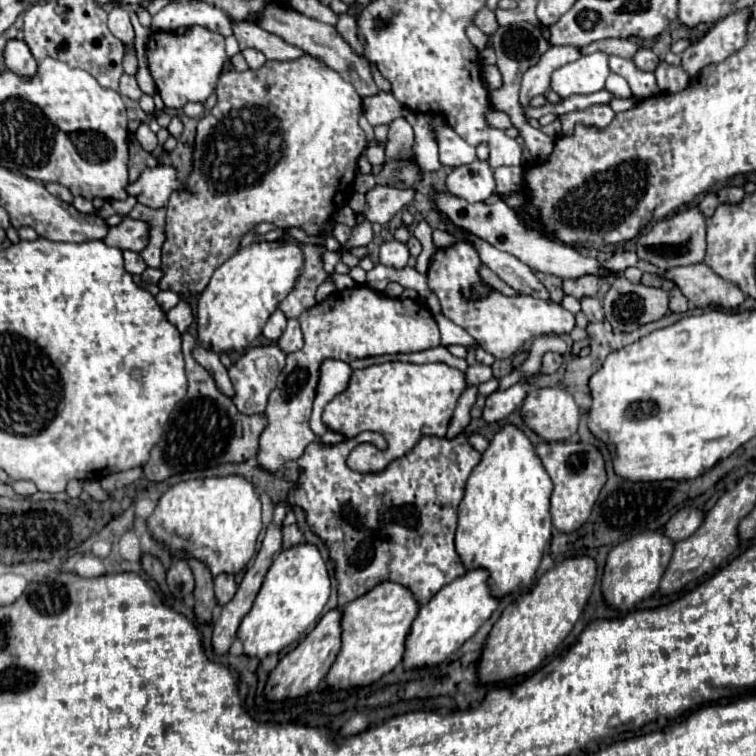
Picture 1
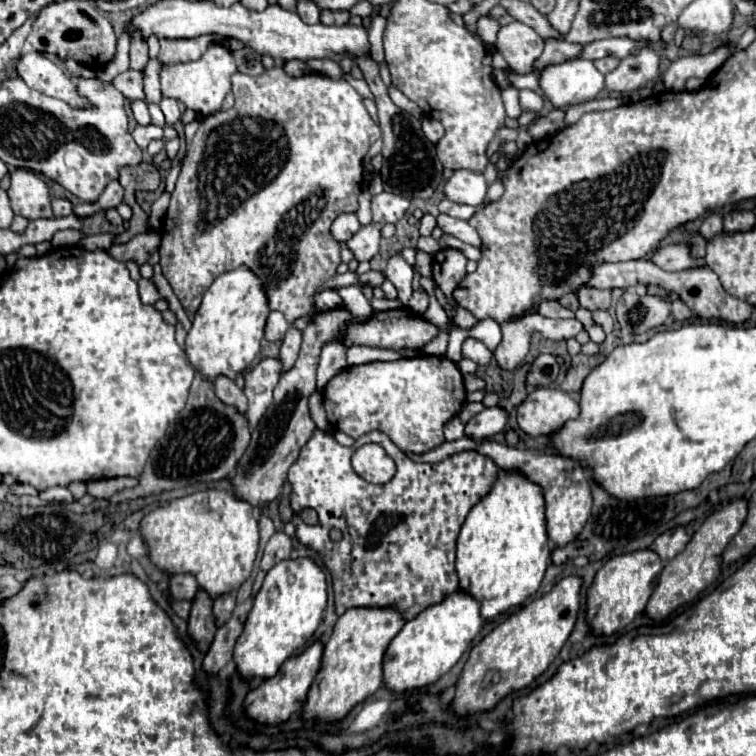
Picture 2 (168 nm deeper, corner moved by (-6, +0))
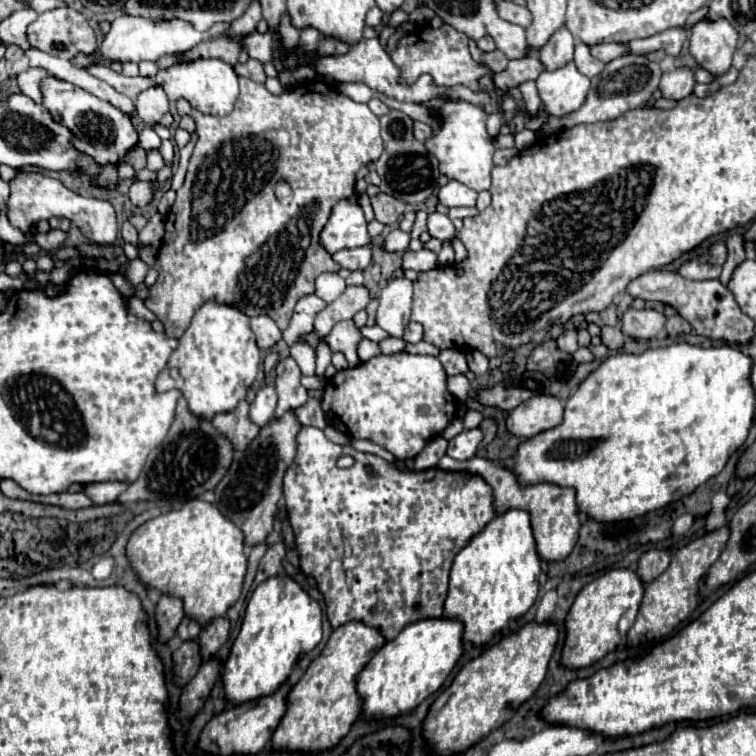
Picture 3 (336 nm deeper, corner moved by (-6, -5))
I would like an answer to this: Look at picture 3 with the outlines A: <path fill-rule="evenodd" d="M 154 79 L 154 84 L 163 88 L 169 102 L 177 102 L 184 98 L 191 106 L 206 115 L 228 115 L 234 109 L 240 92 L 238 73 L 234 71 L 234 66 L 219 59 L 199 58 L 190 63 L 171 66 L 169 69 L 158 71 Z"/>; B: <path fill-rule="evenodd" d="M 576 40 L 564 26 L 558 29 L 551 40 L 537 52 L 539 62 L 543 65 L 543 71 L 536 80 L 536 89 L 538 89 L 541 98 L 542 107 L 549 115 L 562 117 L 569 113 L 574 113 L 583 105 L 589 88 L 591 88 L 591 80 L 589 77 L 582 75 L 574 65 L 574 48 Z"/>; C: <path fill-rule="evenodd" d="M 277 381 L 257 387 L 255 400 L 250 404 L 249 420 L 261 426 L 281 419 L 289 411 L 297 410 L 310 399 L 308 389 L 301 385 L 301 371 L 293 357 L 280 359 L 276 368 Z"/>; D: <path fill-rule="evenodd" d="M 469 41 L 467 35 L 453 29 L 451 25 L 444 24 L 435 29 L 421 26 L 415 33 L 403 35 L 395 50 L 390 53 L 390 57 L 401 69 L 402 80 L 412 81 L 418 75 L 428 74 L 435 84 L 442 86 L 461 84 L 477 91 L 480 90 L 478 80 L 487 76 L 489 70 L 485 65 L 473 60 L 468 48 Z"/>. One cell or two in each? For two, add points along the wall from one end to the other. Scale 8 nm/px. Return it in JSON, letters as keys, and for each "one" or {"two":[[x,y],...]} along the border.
{"A":"one","B":{"two":[[573,62],[568,62],[555,70],[543,70]]},"C":{"two":[[272,382],[277,395],[273,413],[274,419]]},"D":"one"}

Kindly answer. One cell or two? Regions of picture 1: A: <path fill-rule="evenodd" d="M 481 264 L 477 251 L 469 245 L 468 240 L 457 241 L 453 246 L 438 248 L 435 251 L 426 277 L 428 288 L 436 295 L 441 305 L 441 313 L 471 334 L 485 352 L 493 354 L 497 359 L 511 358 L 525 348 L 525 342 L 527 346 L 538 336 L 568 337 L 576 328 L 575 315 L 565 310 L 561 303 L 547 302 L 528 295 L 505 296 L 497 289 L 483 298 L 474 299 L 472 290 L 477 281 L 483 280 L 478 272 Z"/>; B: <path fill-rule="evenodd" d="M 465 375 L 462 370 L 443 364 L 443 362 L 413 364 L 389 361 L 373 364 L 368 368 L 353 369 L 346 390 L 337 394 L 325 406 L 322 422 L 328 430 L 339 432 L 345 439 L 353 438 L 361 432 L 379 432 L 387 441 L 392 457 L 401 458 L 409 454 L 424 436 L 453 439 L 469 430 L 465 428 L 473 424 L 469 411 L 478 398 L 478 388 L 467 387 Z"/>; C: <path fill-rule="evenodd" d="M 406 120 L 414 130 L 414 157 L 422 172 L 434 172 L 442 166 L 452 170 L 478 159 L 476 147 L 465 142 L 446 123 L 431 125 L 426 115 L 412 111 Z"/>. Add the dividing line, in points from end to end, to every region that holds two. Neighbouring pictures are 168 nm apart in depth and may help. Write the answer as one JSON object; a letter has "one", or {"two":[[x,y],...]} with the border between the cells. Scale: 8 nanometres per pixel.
{"A":"one","B":{"two":[[468,387],[456,401],[445,432],[446,436]]},"C":{"two":[[432,125],[431,129],[435,134],[438,161],[442,165]]}}

